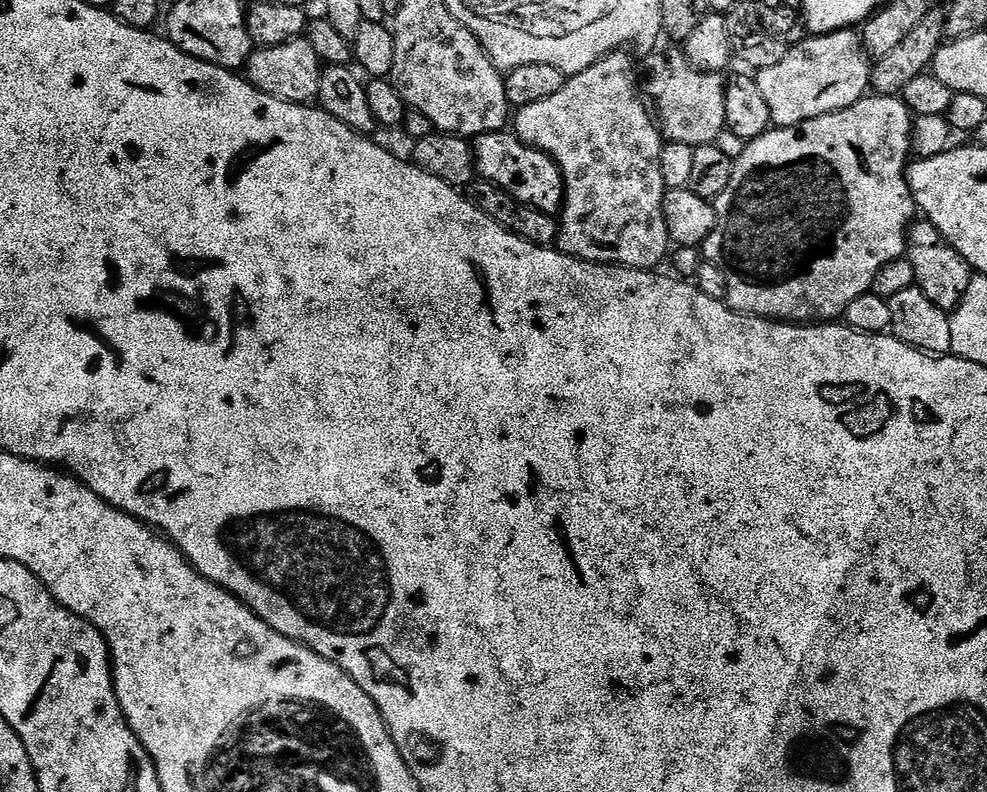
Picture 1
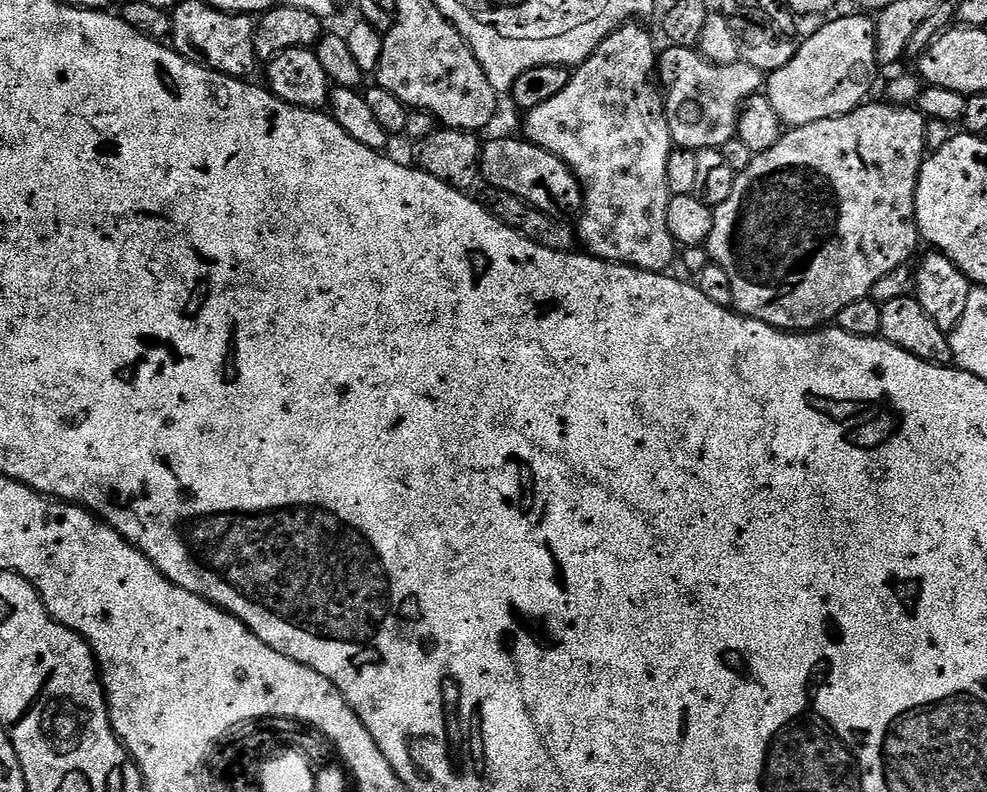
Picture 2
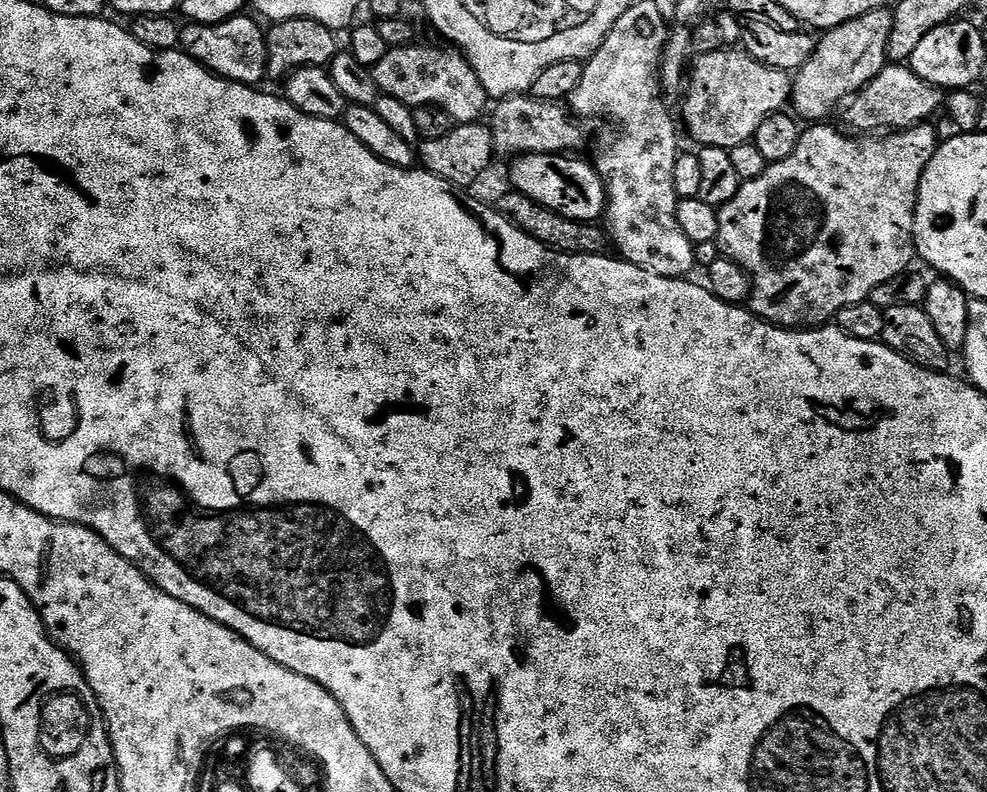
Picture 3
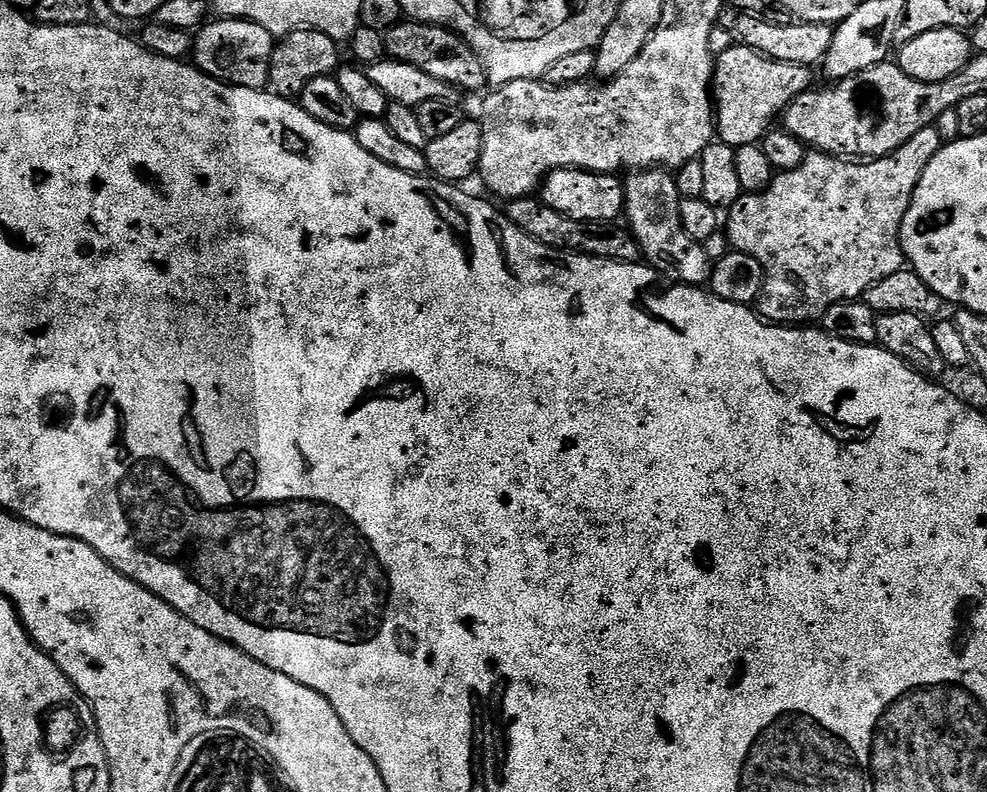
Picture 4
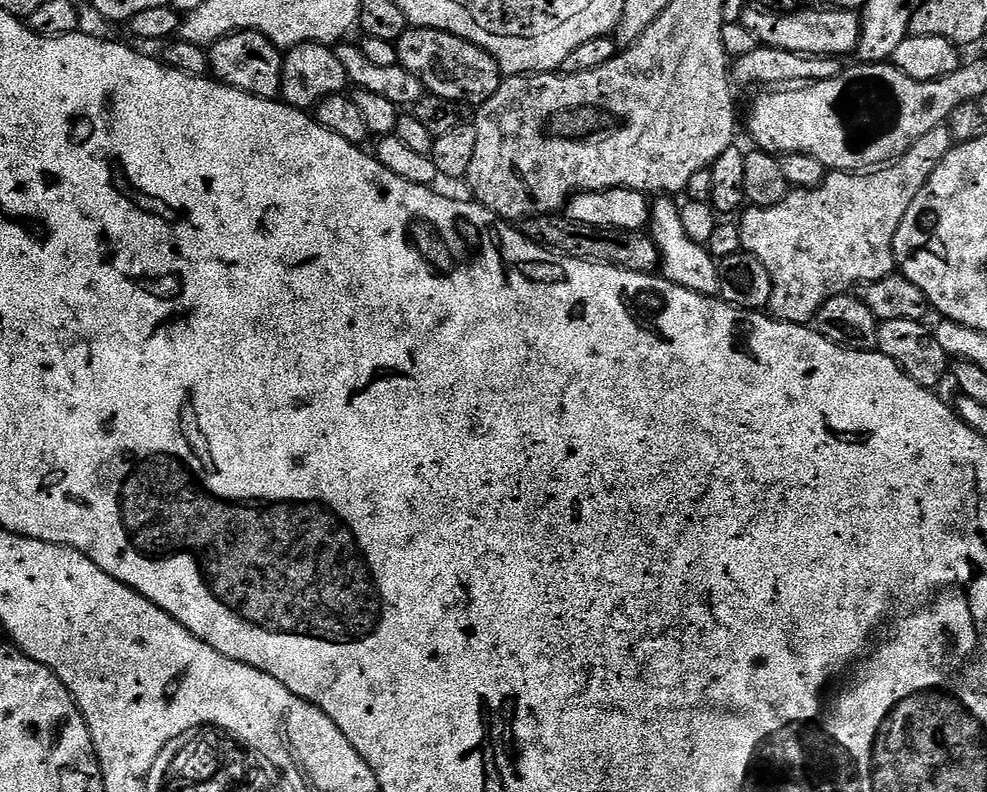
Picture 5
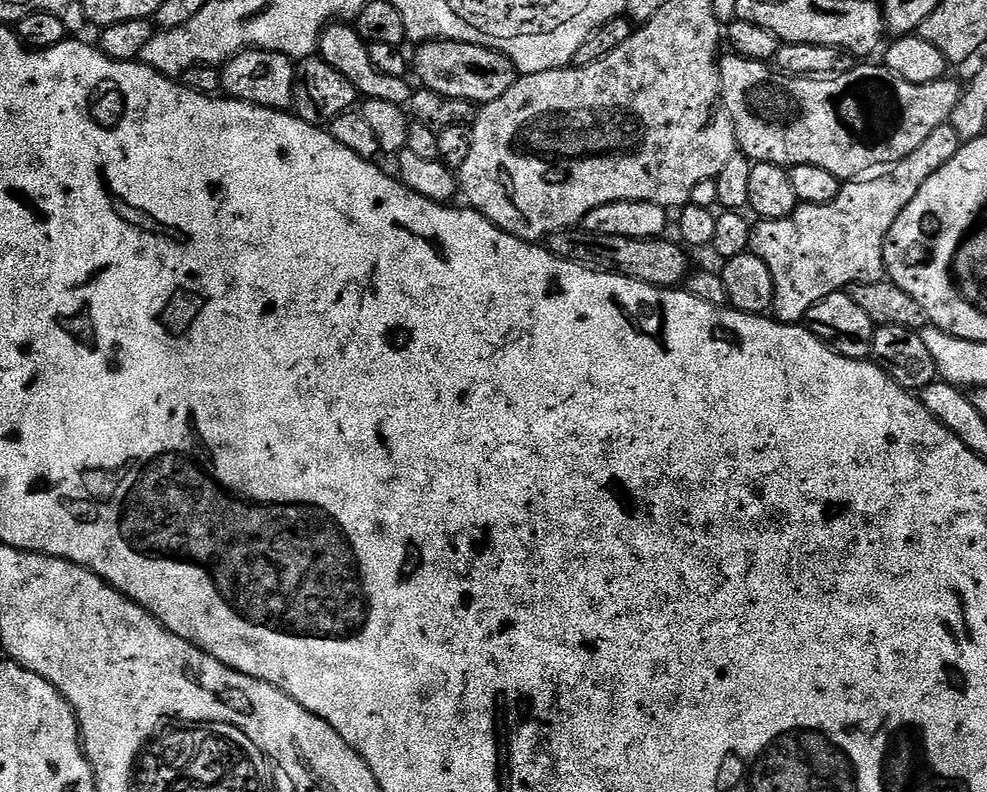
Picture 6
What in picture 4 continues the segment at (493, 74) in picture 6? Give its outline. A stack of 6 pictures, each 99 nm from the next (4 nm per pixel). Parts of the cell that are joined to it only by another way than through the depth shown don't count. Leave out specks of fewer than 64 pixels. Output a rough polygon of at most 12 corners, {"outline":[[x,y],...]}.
{"outline":[[405,18],[391,59],[453,89],[485,91],[484,63],[442,24]]}

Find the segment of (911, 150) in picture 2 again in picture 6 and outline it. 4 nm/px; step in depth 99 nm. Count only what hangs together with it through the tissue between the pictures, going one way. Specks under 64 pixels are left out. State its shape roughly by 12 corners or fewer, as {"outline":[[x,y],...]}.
{"outline":[[949,122],[838,198],[760,220],[771,311],[885,279],[890,226],[962,142]]}

